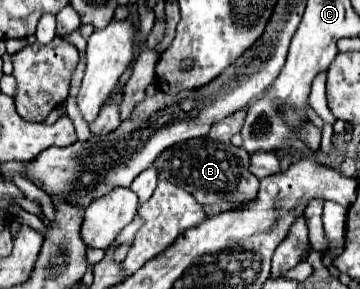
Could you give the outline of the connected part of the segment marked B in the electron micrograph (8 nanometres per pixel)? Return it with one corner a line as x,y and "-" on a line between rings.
208,136
192,138
166,148
154,160
154,168
158,170
160,180
168,180
190,192
208,216
238,208
250,202
258,192
258,178
248,170
248,152
230,142
214,142

